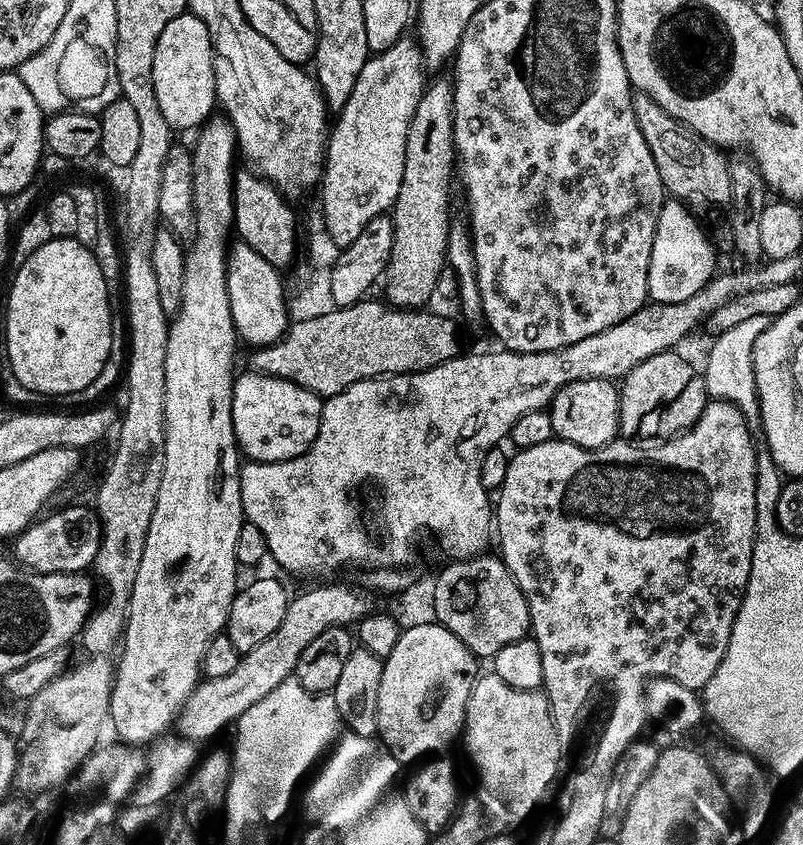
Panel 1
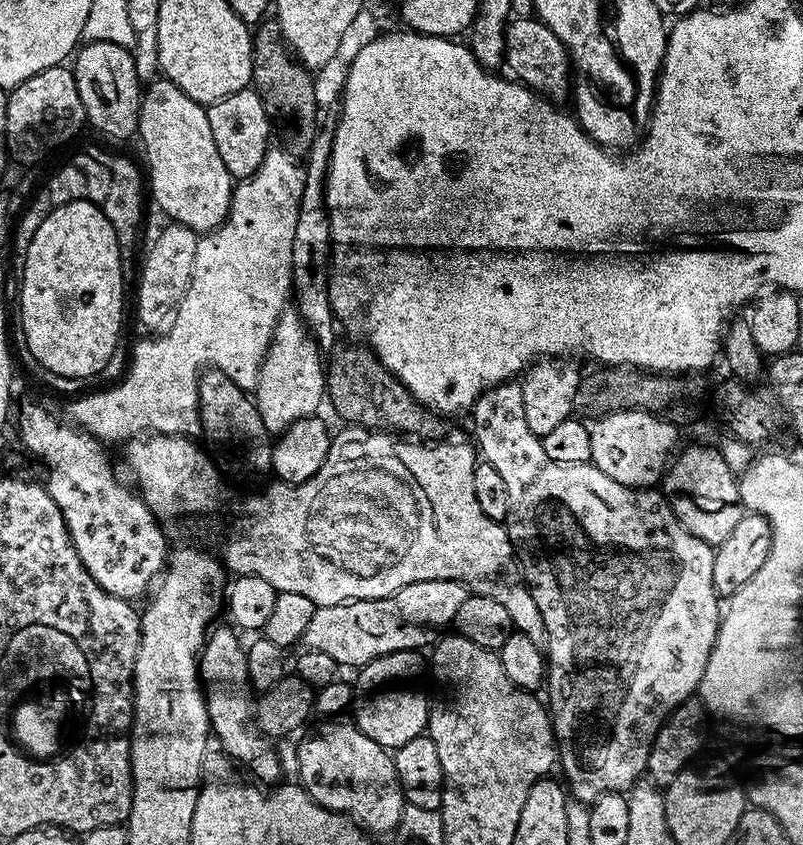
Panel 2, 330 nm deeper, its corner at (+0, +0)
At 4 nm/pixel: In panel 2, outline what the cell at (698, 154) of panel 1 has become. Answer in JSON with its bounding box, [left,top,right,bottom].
[504,15,574,102]

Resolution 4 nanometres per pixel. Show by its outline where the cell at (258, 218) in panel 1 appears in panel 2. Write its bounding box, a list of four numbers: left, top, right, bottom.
[207,87,270,181]

